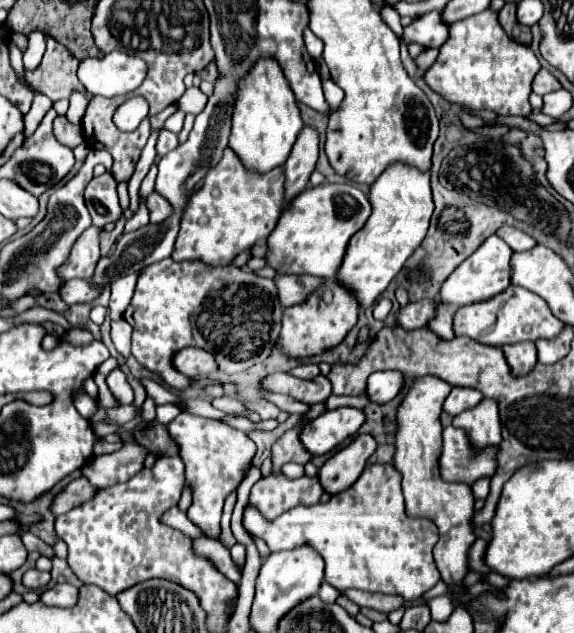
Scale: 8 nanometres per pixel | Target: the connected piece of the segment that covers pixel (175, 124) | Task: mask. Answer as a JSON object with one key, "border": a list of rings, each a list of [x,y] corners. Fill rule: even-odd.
{"border":[[[177,110],[171,117],[165,121],[165,128],[175,134],[179,134],[183,127],[184,118],[186,113]]]}

